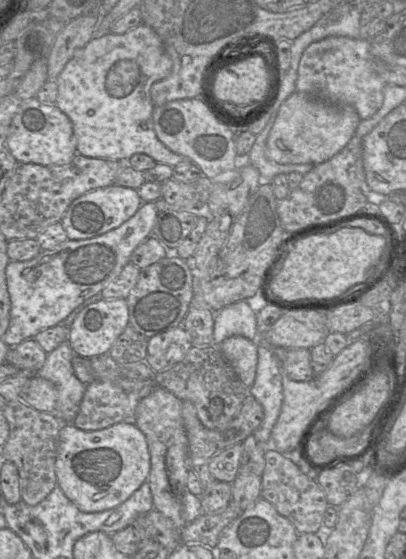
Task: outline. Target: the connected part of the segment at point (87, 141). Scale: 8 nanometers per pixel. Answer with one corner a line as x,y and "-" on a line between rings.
144,23
123,34
97,33
79,49
56,79
58,86
56,105
73,124
77,153
89,158
120,162
127,162
132,155
143,153
153,158
156,163
168,164
171,167
191,162
187,157
167,148
158,139
154,129
152,114
155,106
150,96
150,89
155,82
171,73
172,66
173,62
161,38

